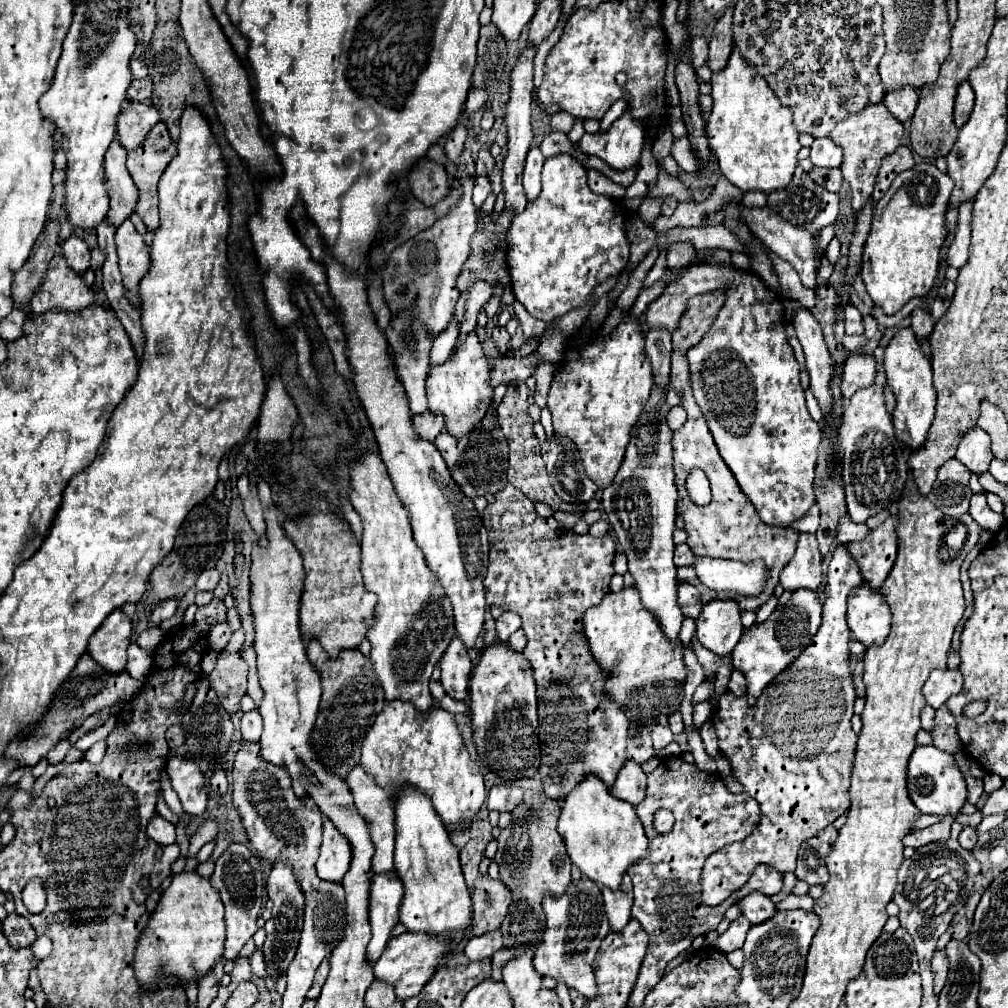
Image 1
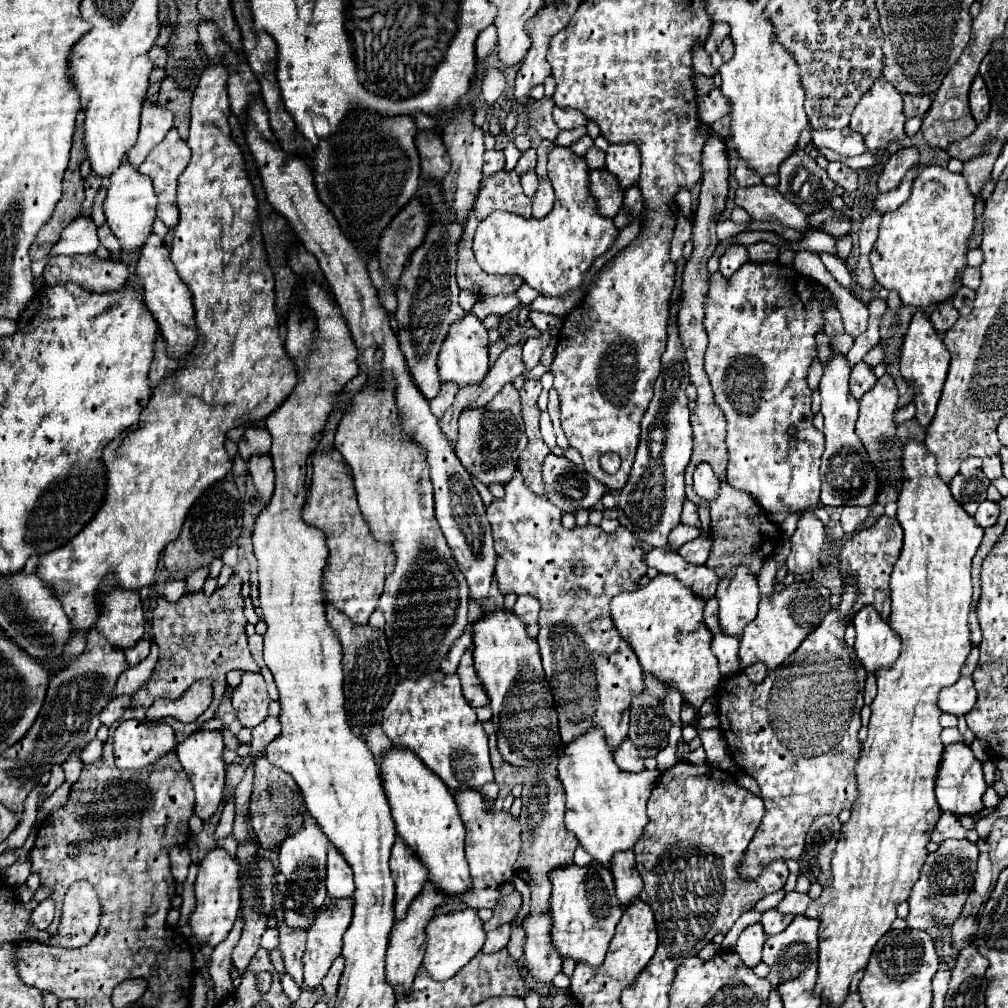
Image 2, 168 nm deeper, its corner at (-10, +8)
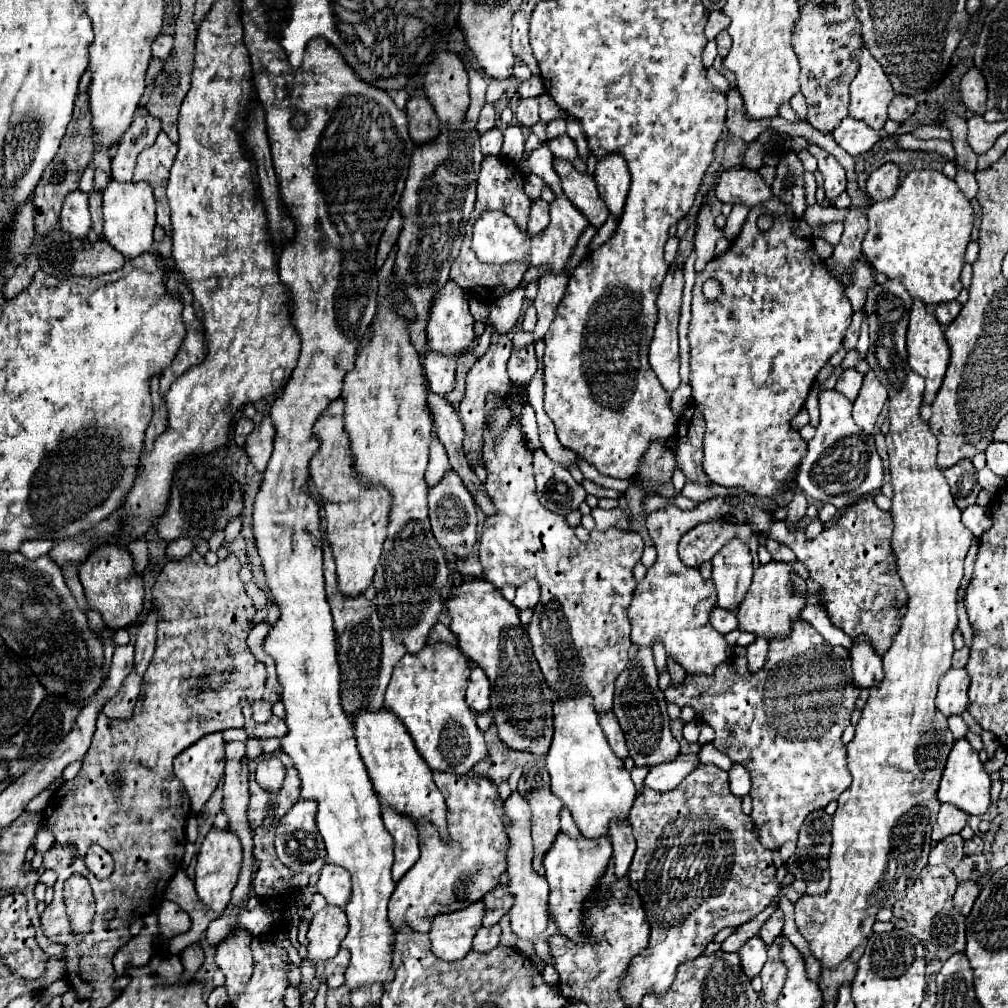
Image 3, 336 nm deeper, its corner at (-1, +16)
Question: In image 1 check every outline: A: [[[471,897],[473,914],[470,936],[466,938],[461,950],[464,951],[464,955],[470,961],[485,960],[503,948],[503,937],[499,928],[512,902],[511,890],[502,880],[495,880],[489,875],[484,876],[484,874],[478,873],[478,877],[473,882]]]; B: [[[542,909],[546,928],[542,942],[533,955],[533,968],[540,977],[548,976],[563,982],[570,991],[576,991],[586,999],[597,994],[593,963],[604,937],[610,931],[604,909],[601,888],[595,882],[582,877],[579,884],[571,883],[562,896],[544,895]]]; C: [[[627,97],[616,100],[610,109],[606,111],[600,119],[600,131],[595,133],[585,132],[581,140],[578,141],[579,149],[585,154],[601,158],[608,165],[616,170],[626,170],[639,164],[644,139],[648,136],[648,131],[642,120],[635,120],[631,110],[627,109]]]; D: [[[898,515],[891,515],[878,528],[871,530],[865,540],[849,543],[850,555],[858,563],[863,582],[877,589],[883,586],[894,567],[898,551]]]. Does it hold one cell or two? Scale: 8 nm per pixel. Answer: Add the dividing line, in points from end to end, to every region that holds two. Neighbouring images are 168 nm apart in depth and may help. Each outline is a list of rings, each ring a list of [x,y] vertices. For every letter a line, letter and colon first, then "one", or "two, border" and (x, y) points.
A: two, border (498, 929), (486, 931), (479, 935), (470, 935)
B: one
C: two, border (626, 108), (606, 129), (600, 131)
D: one

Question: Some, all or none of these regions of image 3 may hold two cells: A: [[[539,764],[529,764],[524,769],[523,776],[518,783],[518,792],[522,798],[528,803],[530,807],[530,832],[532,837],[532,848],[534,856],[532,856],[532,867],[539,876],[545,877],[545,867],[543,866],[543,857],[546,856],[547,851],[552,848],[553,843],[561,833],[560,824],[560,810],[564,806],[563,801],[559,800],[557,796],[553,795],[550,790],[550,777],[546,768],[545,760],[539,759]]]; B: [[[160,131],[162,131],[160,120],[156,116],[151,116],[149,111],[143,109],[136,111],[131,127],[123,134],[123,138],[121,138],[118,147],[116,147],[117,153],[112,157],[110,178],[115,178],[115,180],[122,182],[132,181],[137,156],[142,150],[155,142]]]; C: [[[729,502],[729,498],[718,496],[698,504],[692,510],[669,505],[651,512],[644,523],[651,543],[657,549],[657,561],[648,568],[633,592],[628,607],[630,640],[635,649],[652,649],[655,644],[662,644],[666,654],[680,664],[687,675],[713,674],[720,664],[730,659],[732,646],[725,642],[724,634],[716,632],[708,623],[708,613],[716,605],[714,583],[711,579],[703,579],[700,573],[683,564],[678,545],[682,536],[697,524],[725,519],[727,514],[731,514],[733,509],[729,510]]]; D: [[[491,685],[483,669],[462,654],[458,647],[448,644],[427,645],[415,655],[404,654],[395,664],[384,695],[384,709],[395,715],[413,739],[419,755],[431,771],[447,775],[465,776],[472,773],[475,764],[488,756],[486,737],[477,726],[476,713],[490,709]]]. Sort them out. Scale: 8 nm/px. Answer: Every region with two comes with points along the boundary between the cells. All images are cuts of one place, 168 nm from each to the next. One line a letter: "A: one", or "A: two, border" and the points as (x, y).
A: one
B: one
C: one
D: two, border (468, 660), (465, 700), (467, 706), (475, 713)

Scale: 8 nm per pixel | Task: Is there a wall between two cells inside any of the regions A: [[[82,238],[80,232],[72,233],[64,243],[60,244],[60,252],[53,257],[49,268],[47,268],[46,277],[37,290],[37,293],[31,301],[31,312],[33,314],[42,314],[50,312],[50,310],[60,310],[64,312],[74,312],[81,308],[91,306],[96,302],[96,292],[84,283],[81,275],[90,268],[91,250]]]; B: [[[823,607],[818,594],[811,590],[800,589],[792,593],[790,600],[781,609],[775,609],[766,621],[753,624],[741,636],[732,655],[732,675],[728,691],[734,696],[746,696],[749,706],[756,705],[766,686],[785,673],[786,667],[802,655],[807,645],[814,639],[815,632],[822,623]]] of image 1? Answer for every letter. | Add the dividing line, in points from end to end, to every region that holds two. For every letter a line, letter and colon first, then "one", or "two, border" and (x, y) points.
A: two, border (60, 252), (68, 266), (80, 275)
B: two, border (733, 669), (737, 669), (743, 675), (746, 682), (745, 695)

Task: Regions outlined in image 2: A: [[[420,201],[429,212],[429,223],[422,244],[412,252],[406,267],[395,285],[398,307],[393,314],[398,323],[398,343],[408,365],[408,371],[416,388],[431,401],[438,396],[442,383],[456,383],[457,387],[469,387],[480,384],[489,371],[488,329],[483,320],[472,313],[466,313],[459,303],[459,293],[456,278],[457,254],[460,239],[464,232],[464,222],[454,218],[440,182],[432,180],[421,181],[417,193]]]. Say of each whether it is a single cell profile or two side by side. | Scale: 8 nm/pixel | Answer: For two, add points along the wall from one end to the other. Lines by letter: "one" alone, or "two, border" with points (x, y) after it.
A: two, border (467, 313), (462, 315), (448, 328), (439, 347), (436, 366), (439, 378), (443, 382)

